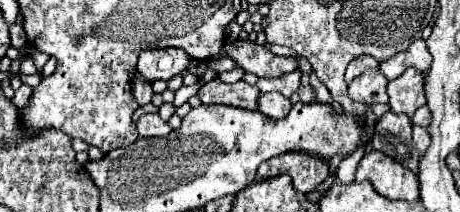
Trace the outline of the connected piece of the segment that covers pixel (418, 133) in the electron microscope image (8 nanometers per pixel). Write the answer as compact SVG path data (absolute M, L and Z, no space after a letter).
M414 125L414 129L412 129L412 141L414 141L418 153L424 153L424 149L428 147L428 129Z

